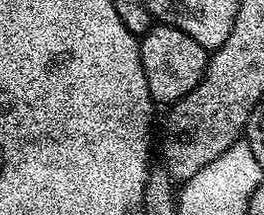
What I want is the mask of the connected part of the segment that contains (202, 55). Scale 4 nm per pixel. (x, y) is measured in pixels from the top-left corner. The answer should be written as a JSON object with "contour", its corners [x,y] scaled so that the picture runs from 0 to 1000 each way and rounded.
{"contour":[[[598,102],[576,107],[568,140],[538,153],[527,247],[534,307],[549,326],[549,381],[564,381],[564,437],[602,493],[644,493],[739,414],[784,326],[792,274],[788,228],[731,195],[701,140]]]}

